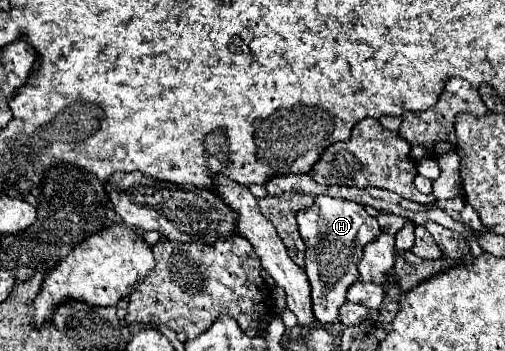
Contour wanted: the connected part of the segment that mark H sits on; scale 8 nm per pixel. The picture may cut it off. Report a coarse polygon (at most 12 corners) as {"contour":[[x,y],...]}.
{"contour":[[357,202],[297,212],[315,318],[339,322],[363,248],[381,234]]}

